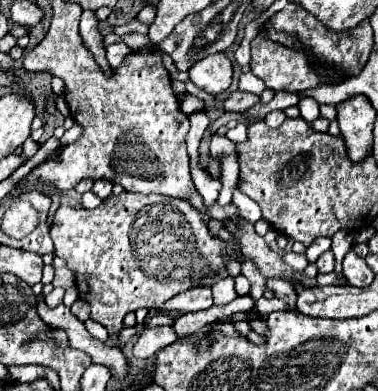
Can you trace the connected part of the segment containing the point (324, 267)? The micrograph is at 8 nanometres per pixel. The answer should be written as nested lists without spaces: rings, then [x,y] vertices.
[[[327,250],[327,252],[323,253],[323,256],[320,256],[316,261],[316,265],[318,268],[318,273],[320,274],[333,272],[335,267],[335,258],[333,252],[331,250]]]

